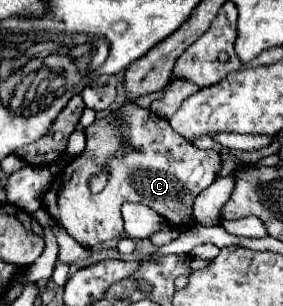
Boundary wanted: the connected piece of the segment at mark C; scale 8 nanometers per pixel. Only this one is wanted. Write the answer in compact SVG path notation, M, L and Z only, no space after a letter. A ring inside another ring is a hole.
M124 105L118 113L96 119L86 133L86 149L64 167L56 177L54 187L44 195L44 207L52 219L56 219L70 237L80 245L90 247L118 237L124 229L120 203L134 201L144 203L166 217L170 225L188 225L192 221L192 201L214 181L220 169L220 155L216 151L196 149L190 141L180 137L168 123L158 119L150 109L138 105ZM122 131L128 131L132 143L98 145L102 139L122 141ZM142 147L144 151L136 151ZM92 161L98 169L110 171L108 183L100 193L90 193L88 183L92 179Z

